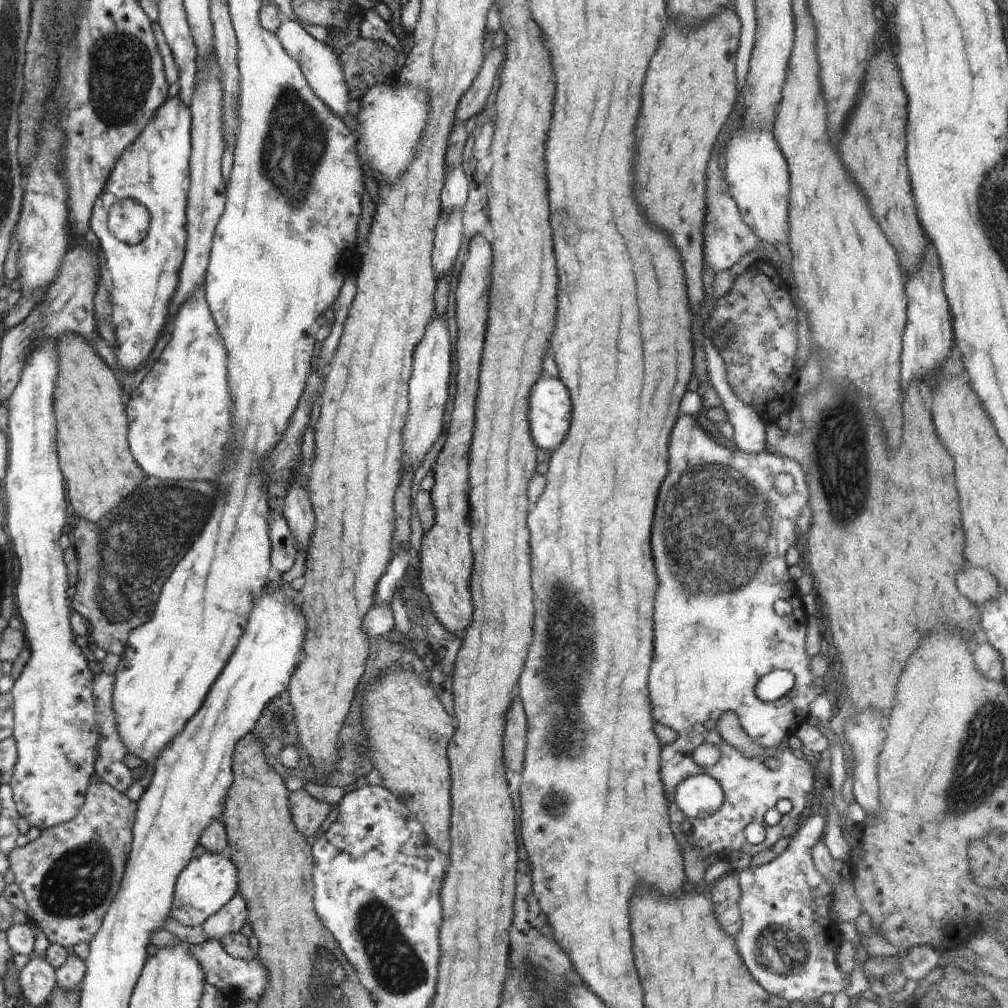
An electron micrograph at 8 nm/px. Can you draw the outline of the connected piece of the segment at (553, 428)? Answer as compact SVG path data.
M542 374L529 396L529 423L538 448L556 451L568 434L570 396L558 378Z

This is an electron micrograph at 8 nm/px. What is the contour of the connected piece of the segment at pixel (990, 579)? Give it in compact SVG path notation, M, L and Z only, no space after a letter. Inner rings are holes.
M968 568L966 572L958 574L956 584L960 594L974 602L977 608L988 601L995 601L1002 592L992 573L982 568Z

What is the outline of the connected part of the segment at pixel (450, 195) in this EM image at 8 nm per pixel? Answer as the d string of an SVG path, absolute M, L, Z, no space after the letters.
M463 168L448 171L441 192L441 212L451 215L462 212L469 193L469 182Z

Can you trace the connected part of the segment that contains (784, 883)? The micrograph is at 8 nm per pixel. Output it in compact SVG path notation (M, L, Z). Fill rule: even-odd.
M821 814L806 815L804 824L790 839L790 844L773 862L758 868L747 868L737 872L740 887L739 907L741 929L733 938L746 968L754 980L771 995L787 1000L809 1003L818 1001L826 993L833 995L846 990L850 984L850 973L840 970L836 962L836 932L838 923L829 915L834 892L823 874L814 866L811 855L814 845L824 837L826 817Z

